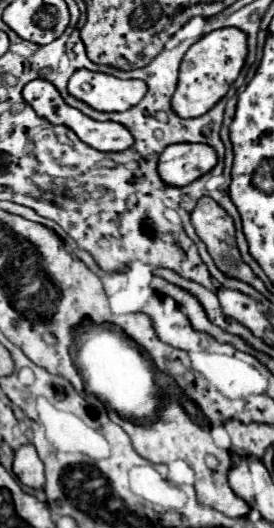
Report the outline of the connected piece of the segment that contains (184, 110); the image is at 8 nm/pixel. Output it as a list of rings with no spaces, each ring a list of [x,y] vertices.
[[[220,28],[202,36],[188,48],[180,64],[178,86],[172,96],[172,110],[180,118],[198,118],[206,114],[238,78],[246,58],[246,34],[238,28]]]

